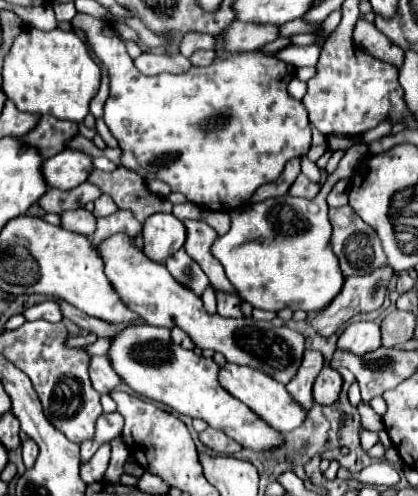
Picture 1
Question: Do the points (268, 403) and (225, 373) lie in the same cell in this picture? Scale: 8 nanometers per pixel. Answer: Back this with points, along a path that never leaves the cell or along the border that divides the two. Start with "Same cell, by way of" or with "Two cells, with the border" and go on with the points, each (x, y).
Same cell, by way of (248, 393)

